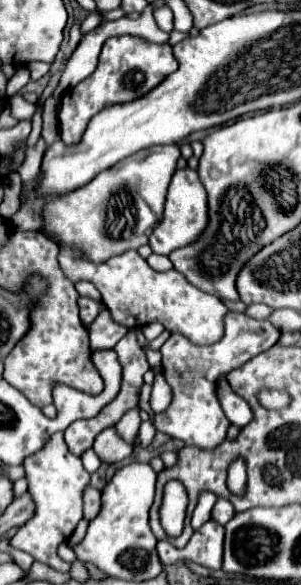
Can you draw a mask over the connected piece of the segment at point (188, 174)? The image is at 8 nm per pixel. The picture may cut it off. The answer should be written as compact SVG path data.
M189 167L177 169L173 173L171 185L169 185L163 219L153 229L153 235L149 237L149 245L151 245L153 253L169 255L175 247L189 245L205 229L205 223L207 223L207 195L205 195L198 172Z

